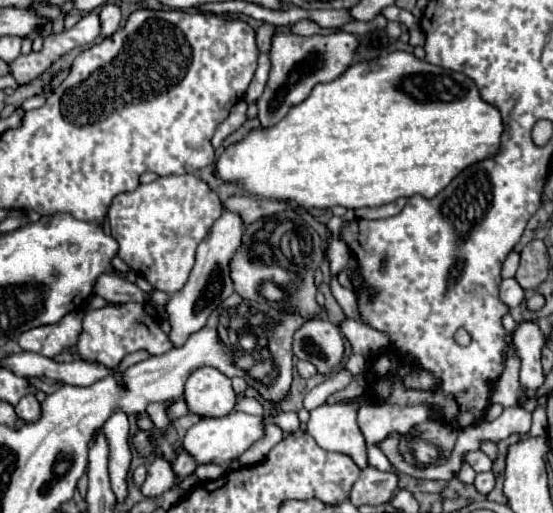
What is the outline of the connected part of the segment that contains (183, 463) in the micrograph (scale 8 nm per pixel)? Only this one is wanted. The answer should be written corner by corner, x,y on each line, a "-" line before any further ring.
182,453
182,455
178,455
178,459
172,463
172,469
176,471
176,475
178,475
178,477
192,475
192,473
196,471
196,467
198,467
196,459
194,459
192,455
188,455
188,453

